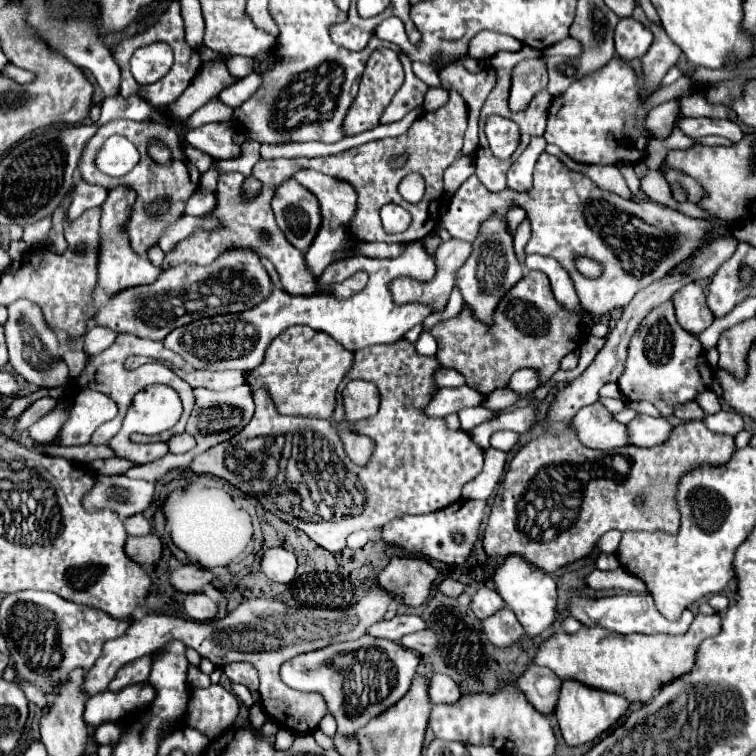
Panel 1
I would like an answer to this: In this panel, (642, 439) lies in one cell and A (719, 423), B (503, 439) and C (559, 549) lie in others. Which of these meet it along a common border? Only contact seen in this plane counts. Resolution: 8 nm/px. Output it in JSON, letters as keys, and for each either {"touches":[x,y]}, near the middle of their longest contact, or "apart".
{"A":"apart","B":"apart","C":{"touches":[654,444]}}

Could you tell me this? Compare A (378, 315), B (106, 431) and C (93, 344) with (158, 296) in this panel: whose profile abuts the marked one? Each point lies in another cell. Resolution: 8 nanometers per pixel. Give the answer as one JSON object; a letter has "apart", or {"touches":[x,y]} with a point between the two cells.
{"A":{"touches":[220,314]},"B":{"touches":[132,334]},"C":{"touches":[105,328]}}

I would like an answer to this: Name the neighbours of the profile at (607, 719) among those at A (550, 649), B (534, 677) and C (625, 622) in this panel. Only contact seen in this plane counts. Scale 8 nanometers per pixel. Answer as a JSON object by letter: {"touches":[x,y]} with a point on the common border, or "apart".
{"A":{"touches":[599,688]},"B":{"touches":[557,697]},"C":"apart"}

